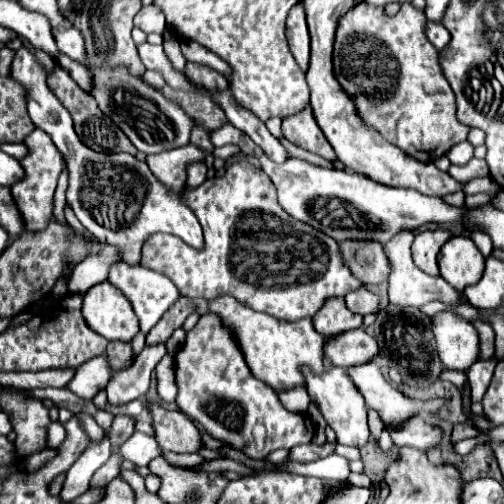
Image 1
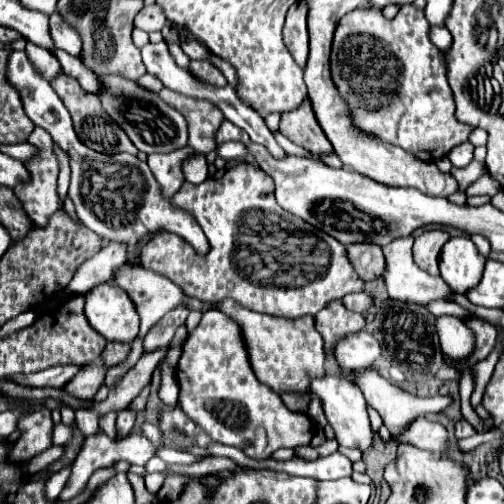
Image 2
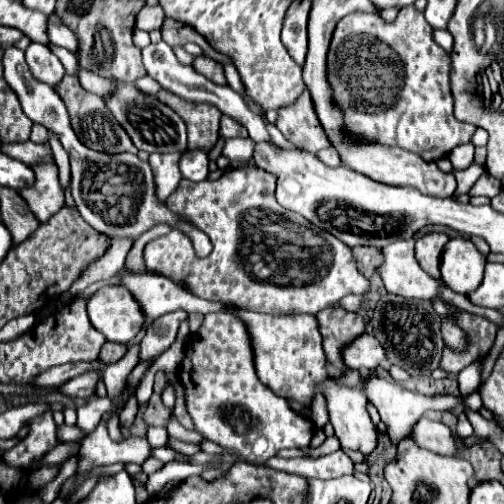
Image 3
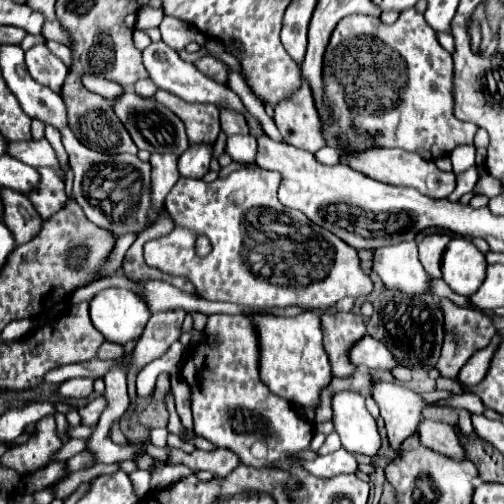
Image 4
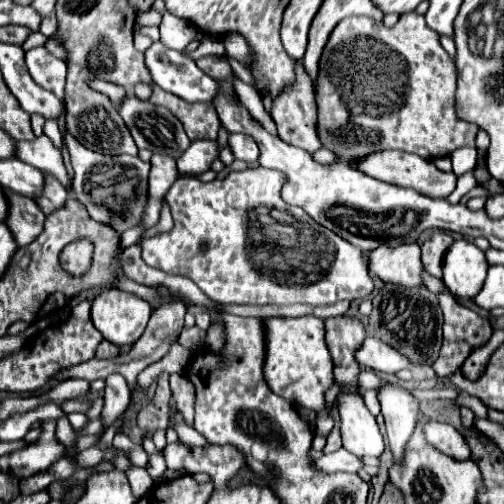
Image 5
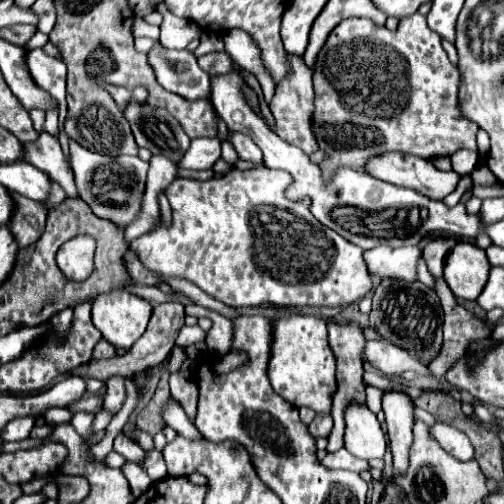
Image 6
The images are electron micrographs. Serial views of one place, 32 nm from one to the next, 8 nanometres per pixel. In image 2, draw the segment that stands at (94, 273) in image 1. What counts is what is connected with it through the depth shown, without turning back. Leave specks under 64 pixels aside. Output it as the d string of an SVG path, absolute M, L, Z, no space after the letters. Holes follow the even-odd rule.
M102 242L102 252L94 254L92 258L88 258L78 266L66 290L70 294L86 294L96 284L108 282L112 278L114 268L122 264L124 264L124 244Z

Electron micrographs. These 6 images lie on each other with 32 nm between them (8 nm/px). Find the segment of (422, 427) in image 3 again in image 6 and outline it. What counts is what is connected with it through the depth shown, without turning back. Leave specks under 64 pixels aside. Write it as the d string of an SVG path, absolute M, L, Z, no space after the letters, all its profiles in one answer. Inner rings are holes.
M436 422L436 424L428 426L428 432L430 432L430 438L436 440L440 444L440 448L444 448L454 458L458 458L462 462L474 458L474 448L472 448L468 436L462 434L460 430L456 430L454 426Z

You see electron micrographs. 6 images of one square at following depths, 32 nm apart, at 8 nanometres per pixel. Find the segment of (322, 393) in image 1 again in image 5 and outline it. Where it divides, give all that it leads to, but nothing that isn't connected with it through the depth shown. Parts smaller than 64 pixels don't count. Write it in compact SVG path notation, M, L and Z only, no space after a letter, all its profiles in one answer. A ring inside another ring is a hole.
M346 392L336 398L336 406L340 414L342 446L356 456L378 458L384 452L384 440L376 418L364 406L364 398L360 394Z

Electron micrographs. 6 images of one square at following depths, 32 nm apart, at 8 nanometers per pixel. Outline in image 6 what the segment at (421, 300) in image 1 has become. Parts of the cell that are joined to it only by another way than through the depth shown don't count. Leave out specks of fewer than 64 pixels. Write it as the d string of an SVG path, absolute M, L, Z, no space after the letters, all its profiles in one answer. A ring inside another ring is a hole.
M380 246L372 252L364 252L364 260L368 266L368 272L378 278L390 278L400 282L416 282L418 280L418 258L420 258L418 246L400 246L400 248L388 248Z

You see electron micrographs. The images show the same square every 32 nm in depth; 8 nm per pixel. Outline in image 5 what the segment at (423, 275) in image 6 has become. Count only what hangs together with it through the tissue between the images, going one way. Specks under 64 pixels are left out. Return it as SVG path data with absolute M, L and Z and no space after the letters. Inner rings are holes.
M424 268L422 272L422 278L423 284L436 295L439 295L444 289L447 288L443 279L436 279L428 274Z

